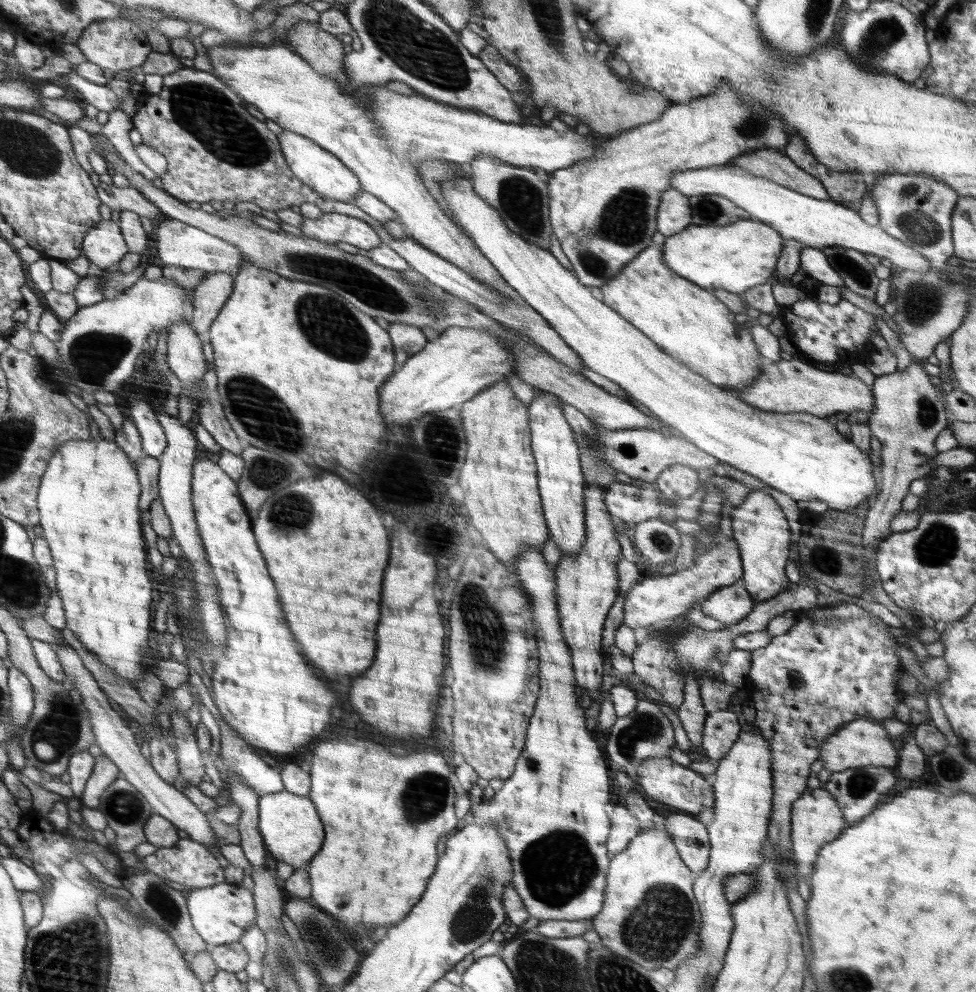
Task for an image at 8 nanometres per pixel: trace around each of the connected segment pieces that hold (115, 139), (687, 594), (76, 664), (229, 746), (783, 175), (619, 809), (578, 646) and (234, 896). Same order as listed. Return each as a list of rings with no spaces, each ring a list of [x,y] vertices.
[[[121,105],[116,111],[110,113],[110,119],[104,125],[100,125],[96,118],[91,119],[86,116],[86,118],[79,120],[76,126],[82,128],[90,135],[98,134],[106,136],[136,172],[141,172],[152,181],[159,177],[159,174],[152,170],[145,160],[142,160],[136,144],[132,142],[130,132],[136,129],[136,126],[133,122],[133,117],[128,116],[122,110]]]
[[[717,533],[717,543],[696,558],[692,567],[686,570],[667,570],[659,577],[651,577],[638,581],[626,595],[624,600],[623,624],[635,632],[637,642],[641,643],[647,634],[647,628],[673,621],[677,616],[688,613],[693,604],[704,601],[722,587],[734,585],[742,578],[742,561],[735,539],[728,539]]]
[[[67,641],[63,645],[57,644],[55,647],[63,664],[64,672],[71,680],[75,681],[75,689],[81,692],[83,702],[90,711],[93,729],[97,735],[97,744],[122,769],[122,776],[135,784],[146,795],[146,799],[156,809],[157,815],[163,815],[174,822],[182,831],[188,833],[190,839],[196,840],[208,848],[213,846],[221,850],[223,845],[220,843],[207,814],[190,800],[186,792],[180,792],[176,786],[166,782],[154,770],[152,762],[142,754],[142,747],[136,742],[137,734],[132,732],[126,725],[125,719],[112,708],[107,692],[101,687],[95,674],[86,666],[78,650]]]
[[[237,731],[226,733],[223,741],[222,757],[231,764],[233,772],[241,776],[253,791],[262,797],[285,790],[281,779],[282,765],[275,767],[266,763],[261,755],[251,748]]]
[[[776,149],[748,151],[734,159],[734,166],[747,170],[758,178],[767,178],[796,192],[817,199],[830,199],[828,190],[815,176],[810,176],[790,157]]]
[[[615,805],[610,812],[610,828],[609,840],[606,841],[608,850],[611,853],[621,854],[626,851],[630,841],[638,837],[640,826],[638,820],[626,810],[626,807]]]
[[[591,482],[585,488],[587,504],[587,538],[576,556],[562,556],[557,572],[558,616],[561,617],[561,632],[569,645],[573,657],[573,672],[579,692],[589,694],[595,701],[602,684],[602,631],[606,614],[617,603],[620,594],[620,574],[617,562],[623,557],[620,544],[614,538],[610,513],[605,509],[604,493],[606,486]]]
[[[223,883],[214,887],[193,889],[188,897],[193,923],[211,947],[241,942],[246,929],[255,924],[256,910],[252,891],[241,884]]]

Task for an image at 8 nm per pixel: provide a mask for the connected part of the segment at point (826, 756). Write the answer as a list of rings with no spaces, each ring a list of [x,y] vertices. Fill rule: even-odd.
[[[858,719],[844,724],[837,734],[831,734],[822,746],[821,756],[824,768],[830,772],[842,772],[849,768],[866,766],[894,766],[894,745],[888,732],[880,723],[868,719]]]

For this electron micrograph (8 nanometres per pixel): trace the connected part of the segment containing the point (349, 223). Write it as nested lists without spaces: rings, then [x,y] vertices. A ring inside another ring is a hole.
[[[323,213],[318,219],[303,217],[300,226],[304,235],[327,243],[348,242],[359,249],[370,250],[381,246],[382,238],[370,223],[355,216]]]

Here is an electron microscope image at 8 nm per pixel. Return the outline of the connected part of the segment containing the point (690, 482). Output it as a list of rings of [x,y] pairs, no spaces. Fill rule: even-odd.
[[[676,464],[660,473],[654,484],[666,498],[679,502],[698,490],[698,476],[689,466]]]

